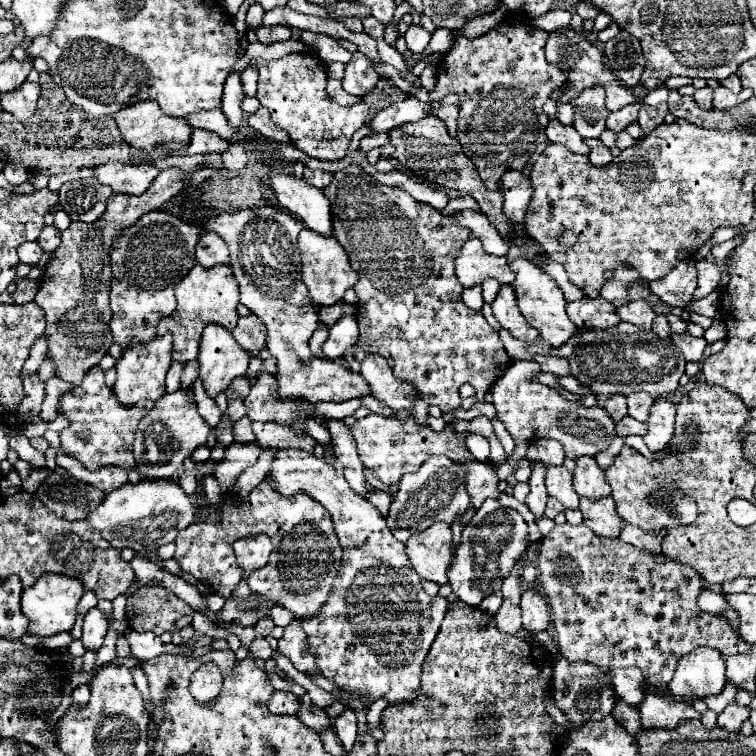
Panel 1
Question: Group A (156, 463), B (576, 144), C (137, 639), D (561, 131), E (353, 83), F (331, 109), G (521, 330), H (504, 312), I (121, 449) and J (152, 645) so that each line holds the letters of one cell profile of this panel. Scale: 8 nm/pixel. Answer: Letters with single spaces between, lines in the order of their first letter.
A
B D
C J
E
F
G H
I

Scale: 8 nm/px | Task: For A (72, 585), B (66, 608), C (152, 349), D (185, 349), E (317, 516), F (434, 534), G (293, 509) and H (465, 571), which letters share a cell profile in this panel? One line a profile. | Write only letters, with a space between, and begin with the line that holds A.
A B
C
D
E G
F
H

